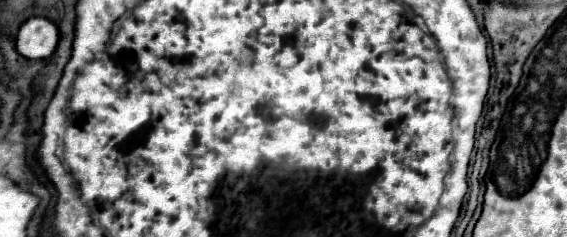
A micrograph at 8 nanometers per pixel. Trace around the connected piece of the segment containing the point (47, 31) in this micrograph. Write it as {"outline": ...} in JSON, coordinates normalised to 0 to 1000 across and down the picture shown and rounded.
{"outline":[[[53,76],[42,93],[28,152],[28,211],[49,253],[88,245],[102,186],[102,118],[85,76]]]}

